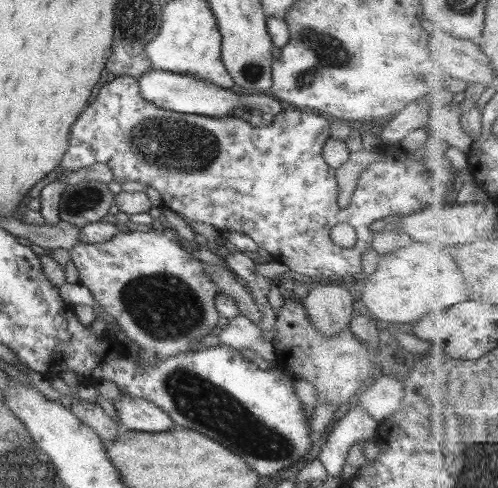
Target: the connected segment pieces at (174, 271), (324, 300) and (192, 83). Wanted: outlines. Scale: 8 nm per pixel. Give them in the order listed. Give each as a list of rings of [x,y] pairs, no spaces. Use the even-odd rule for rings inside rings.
[[[138,228],[117,231],[105,242],[79,243],[68,250],[78,274],[77,283],[87,288],[103,310],[113,318],[120,330],[136,346],[137,365],[150,364],[183,352],[197,351],[201,340],[215,328],[220,318],[215,310],[218,286],[206,275],[204,263],[196,259],[190,248],[177,236],[175,229],[162,231]]]
[[[324,281],[301,300],[307,321],[321,336],[349,329],[356,309],[352,301],[353,290],[350,285]]]
[[[151,70],[139,76],[137,79],[139,87],[139,96],[145,102],[151,102],[151,105],[171,110],[171,112],[181,114],[197,114],[207,117],[222,117],[229,115],[235,108],[250,112],[257,109],[265,114],[275,116],[285,105],[271,98],[270,95],[237,95],[231,89],[224,89],[213,85],[210,82],[203,81],[197,77],[183,76],[183,74],[173,74],[163,72],[163,70]]]

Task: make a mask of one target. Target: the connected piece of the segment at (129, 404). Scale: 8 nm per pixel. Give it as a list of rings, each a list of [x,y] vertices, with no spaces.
[[[120,392],[112,405],[118,422],[128,431],[158,433],[173,428],[167,414],[148,400],[128,397]]]

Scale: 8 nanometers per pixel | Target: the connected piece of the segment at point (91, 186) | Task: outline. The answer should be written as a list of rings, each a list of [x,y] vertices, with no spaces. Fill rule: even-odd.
[[[81,181],[65,186],[58,202],[58,220],[75,226],[99,221],[114,204],[114,195],[107,185],[97,181]]]

